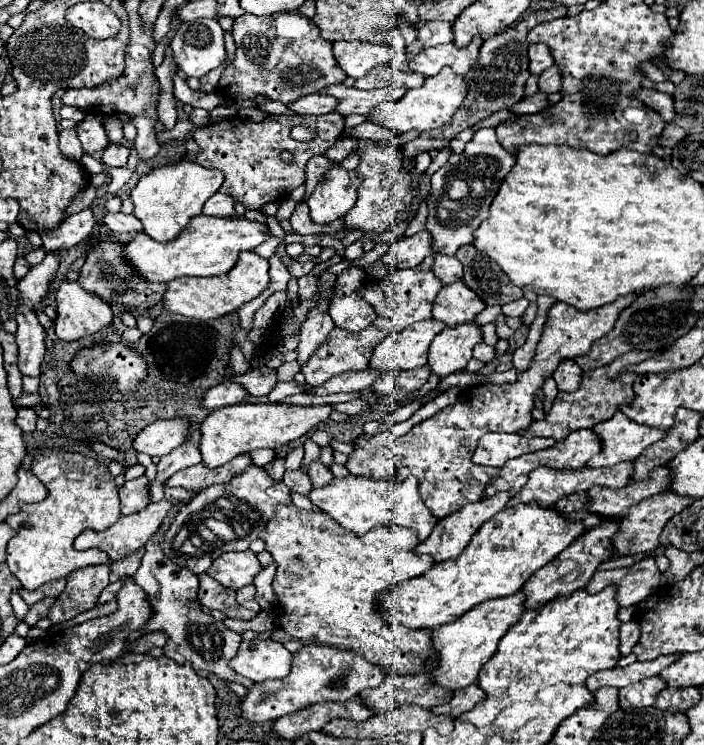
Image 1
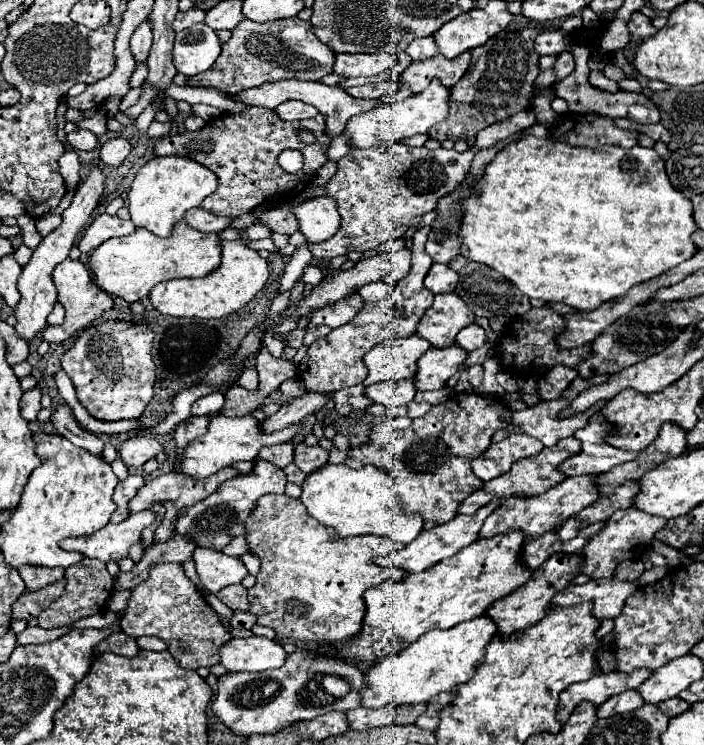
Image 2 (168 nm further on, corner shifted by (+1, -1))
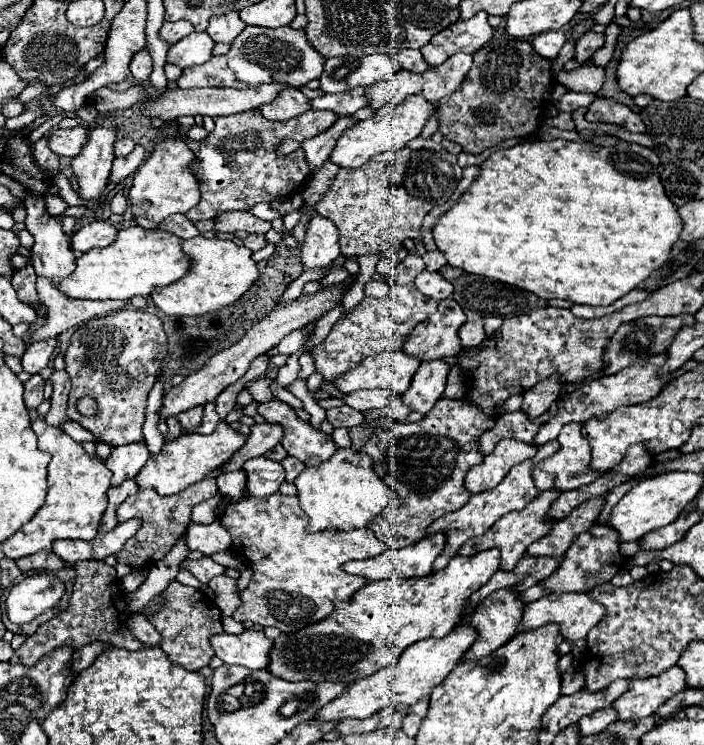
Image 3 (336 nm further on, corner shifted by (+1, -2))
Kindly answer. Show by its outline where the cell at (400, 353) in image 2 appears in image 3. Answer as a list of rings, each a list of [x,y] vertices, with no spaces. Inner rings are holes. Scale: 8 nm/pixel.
[[[403,351],[381,353],[363,359],[357,367],[337,377],[335,387],[343,393],[359,389],[391,389],[395,395],[401,395],[411,385],[411,379],[419,365],[419,361],[407,357]]]

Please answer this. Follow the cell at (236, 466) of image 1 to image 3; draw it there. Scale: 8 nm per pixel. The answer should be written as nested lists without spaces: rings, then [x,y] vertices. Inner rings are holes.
[[[203,479],[187,489],[183,489],[183,493],[177,495],[169,495],[169,497],[157,497],[157,493],[153,489],[145,489],[145,491],[137,491],[137,495],[127,497],[127,501],[117,509],[117,521],[127,521],[127,519],[141,519],[143,525],[135,535],[135,541],[129,539],[123,549],[115,555],[117,563],[129,565],[129,567],[145,567],[145,565],[153,565],[155,561],[163,559],[171,547],[177,543],[177,539],[185,533],[189,521],[191,521],[191,509],[213,497],[217,493],[217,485],[215,479]]]

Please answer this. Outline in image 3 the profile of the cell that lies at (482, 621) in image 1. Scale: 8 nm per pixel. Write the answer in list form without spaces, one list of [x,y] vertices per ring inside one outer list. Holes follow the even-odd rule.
[[[467,625],[467,627],[453,629],[447,637],[441,637],[441,639],[431,637],[427,641],[417,641],[415,645],[411,645],[411,649],[405,649],[403,657],[395,665],[385,667],[383,671],[377,671],[349,685],[335,701],[321,707],[313,719],[335,721],[335,723],[343,719],[367,719],[379,709],[389,705],[407,705],[407,707],[415,705],[423,695],[431,695],[433,687],[437,687],[451,673],[451,669],[461,661],[465,651],[473,645],[475,637],[477,637],[475,629]]]

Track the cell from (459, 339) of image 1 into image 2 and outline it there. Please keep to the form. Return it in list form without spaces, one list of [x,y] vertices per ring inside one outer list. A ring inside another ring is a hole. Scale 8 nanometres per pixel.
[[[451,344],[447,348],[431,346],[419,358],[419,370],[415,374],[417,390],[439,390],[445,382],[455,376],[467,358],[467,352],[459,344]]]

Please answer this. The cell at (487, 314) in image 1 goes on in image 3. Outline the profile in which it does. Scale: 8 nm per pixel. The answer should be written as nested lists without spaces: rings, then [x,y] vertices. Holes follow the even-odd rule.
[[[483,319],[477,321],[465,321],[459,329],[459,337],[463,347],[477,347],[485,341],[485,329],[483,329]]]

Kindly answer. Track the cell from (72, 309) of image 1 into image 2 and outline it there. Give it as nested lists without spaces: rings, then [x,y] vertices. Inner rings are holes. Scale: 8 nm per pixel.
[[[65,260],[63,264],[59,264],[55,268],[55,272],[53,272],[53,282],[57,286],[59,302],[65,308],[65,322],[59,324],[59,326],[47,326],[43,330],[43,338],[47,342],[63,342],[63,340],[67,340],[71,334],[85,330],[93,320],[103,316],[103,312],[113,308],[113,298],[107,292],[103,292],[99,286],[95,286],[93,278],[89,276],[89,272],[85,270],[85,266],[81,262]]]

